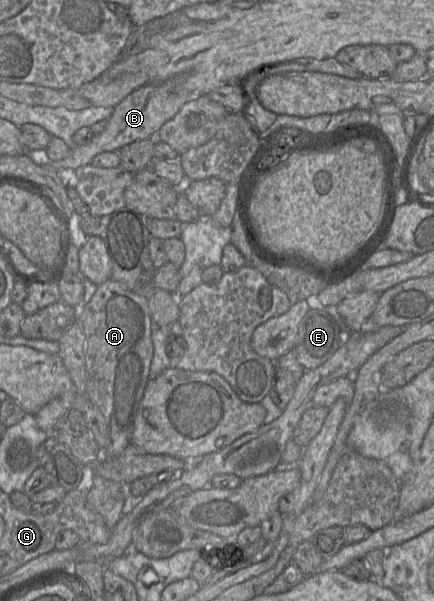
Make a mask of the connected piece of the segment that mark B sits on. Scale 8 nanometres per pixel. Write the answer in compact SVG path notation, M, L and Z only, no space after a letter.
M179 77L164 83L146 83L128 94L113 108L101 133L93 136L88 143L70 150L66 158L47 163L55 170L76 169L88 165L100 153L116 152L135 141L155 137L160 127L173 118L187 101L190 101L188 92L184 89L184 81Z

